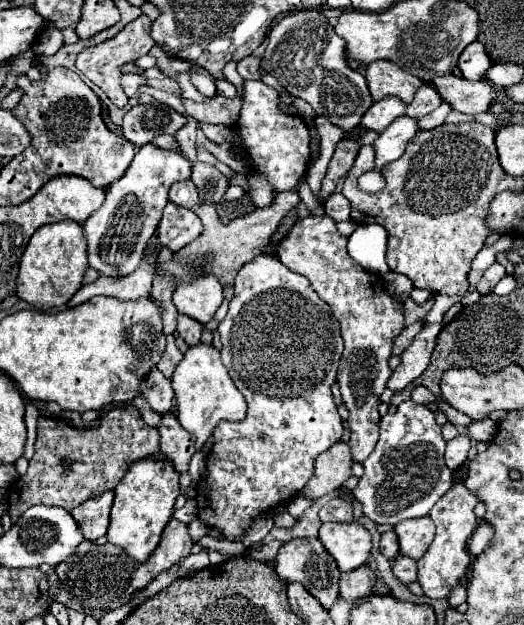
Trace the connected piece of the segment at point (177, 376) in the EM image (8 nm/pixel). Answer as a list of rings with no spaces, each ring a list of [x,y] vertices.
[[[195,345],[183,355],[183,361],[177,365],[173,373],[173,389],[177,399],[177,419],[181,425],[197,437],[197,451],[211,437],[213,429],[219,421],[243,421],[247,417],[247,403],[239,389],[233,385],[227,367],[219,357],[219,349],[213,345]]]

